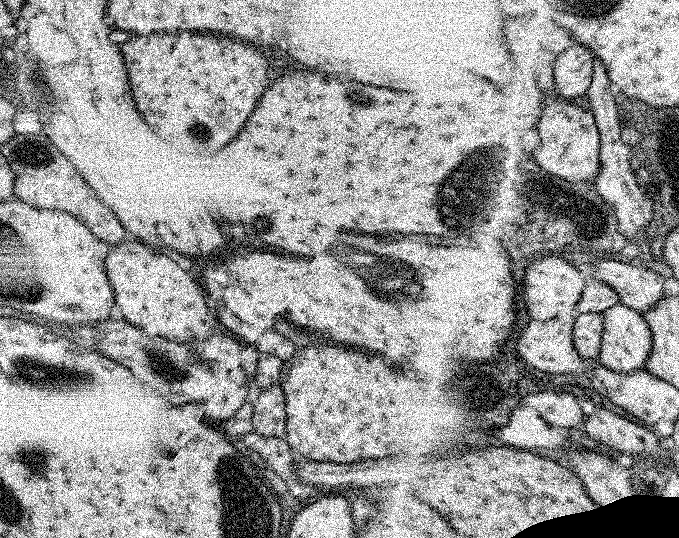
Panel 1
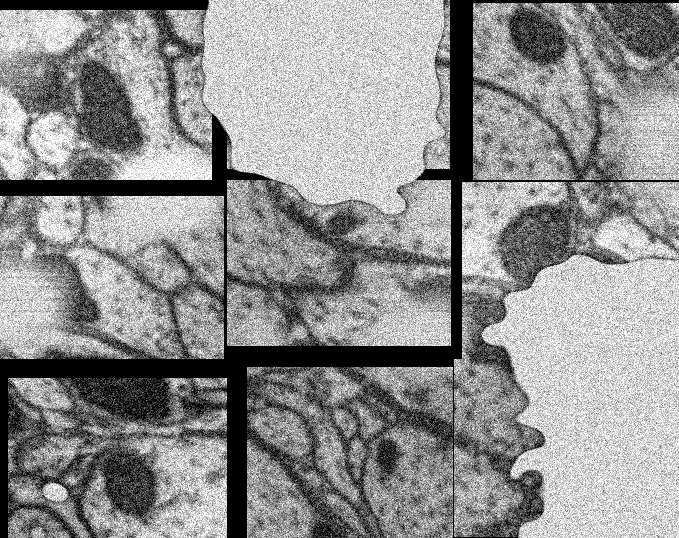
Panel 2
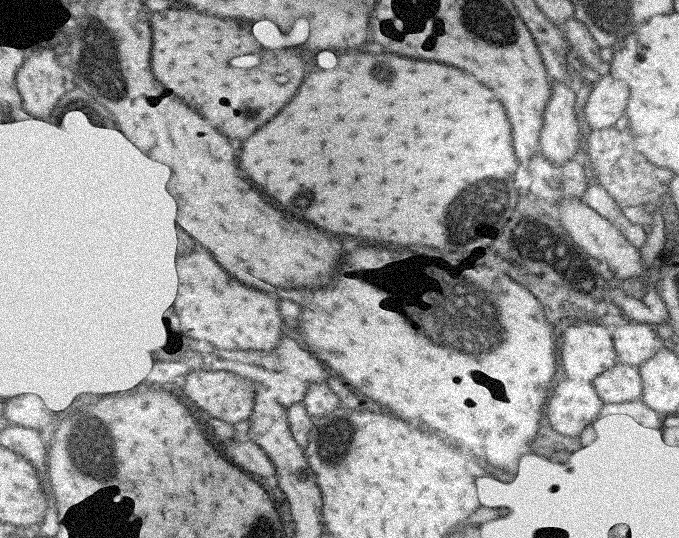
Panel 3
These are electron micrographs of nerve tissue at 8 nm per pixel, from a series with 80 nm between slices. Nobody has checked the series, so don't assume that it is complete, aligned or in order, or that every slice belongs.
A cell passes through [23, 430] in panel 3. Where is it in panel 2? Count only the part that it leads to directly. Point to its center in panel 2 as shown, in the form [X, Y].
[25, 490]

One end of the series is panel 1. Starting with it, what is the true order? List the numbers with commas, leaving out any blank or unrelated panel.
1, 2, 3

